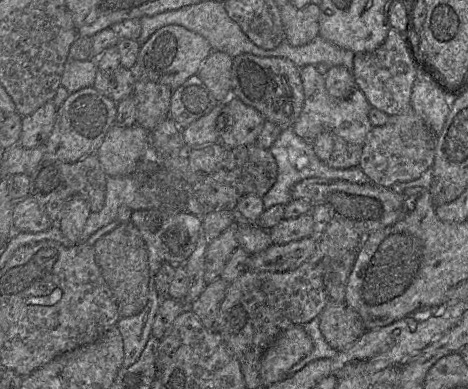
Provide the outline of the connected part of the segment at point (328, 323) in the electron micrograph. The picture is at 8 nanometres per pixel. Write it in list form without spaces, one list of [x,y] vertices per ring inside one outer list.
[[[329,299],[319,319],[325,341],[337,352],[348,349],[367,331],[360,315],[344,302]]]

